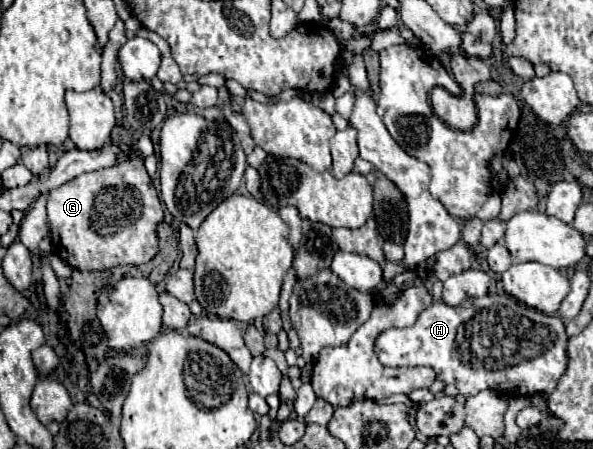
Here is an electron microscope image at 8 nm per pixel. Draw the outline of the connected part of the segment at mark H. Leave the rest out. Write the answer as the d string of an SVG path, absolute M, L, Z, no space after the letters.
M484 295L458 307L432 303L416 325L384 331L374 345L386 367L432 367L444 383L454 383L464 397L494 389L506 395L552 393L568 367L568 337L556 315L532 309L510 295Z

